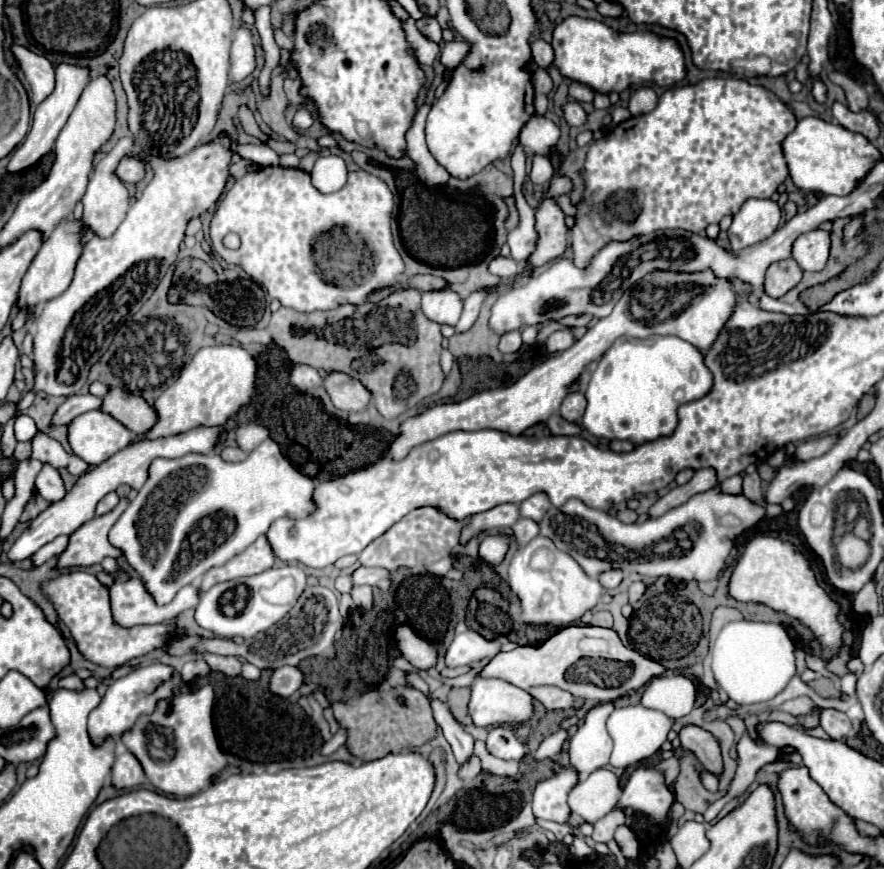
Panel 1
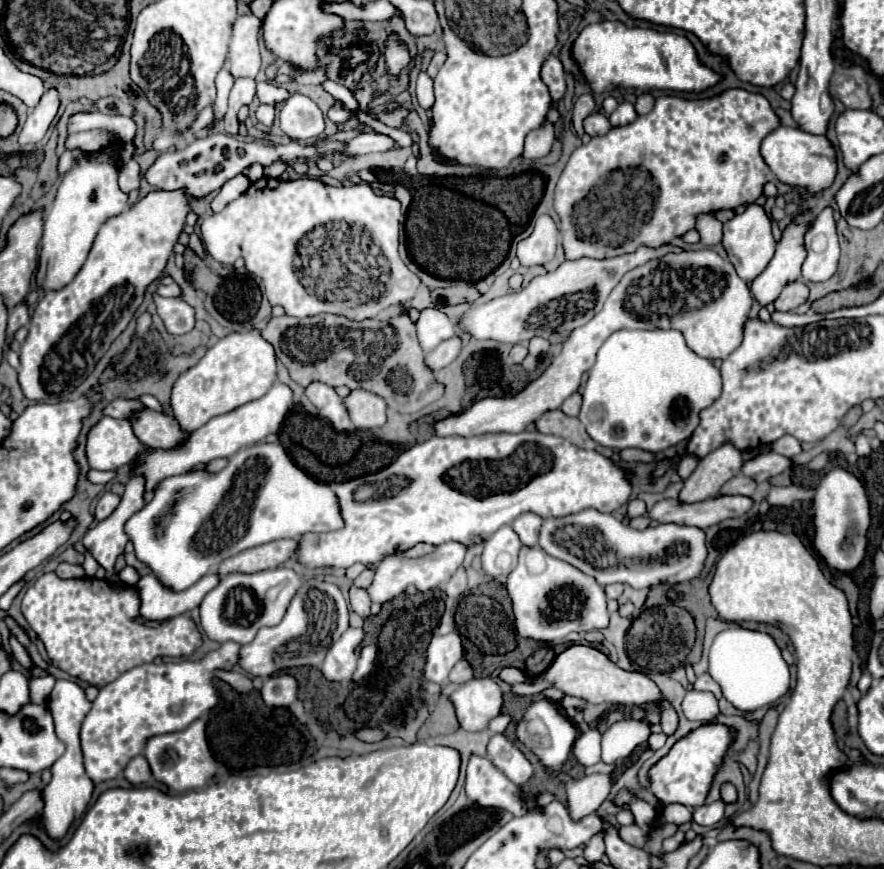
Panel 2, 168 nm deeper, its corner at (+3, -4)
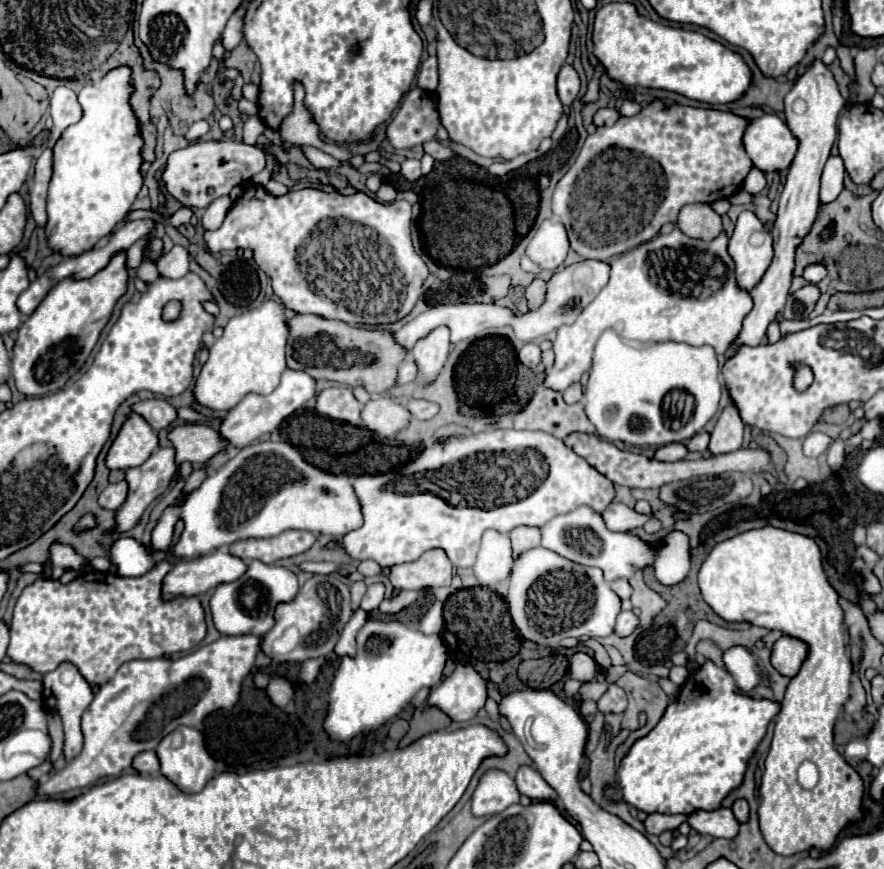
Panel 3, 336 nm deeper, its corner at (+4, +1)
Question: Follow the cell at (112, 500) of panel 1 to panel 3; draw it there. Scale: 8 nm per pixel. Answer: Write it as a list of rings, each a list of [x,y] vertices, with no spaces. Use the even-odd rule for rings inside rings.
[[[117,482],[109,484],[101,494],[99,494],[99,506],[107,510],[117,510],[127,498],[127,482]]]

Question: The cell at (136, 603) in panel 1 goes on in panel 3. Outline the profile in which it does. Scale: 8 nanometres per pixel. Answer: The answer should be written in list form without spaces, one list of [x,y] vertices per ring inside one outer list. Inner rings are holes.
[[[227,550],[213,552],[193,560],[177,560],[163,578],[161,598],[173,600],[179,596],[191,598],[205,594],[221,582],[233,582],[245,572],[245,562],[233,558]]]

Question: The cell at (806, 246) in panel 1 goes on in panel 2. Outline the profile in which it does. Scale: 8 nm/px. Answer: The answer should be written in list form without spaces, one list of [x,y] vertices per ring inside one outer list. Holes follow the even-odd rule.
[[[832,207],[822,209],[806,231],[806,251],[808,255],[802,265],[802,279],[828,281],[836,273],[840,257]]]

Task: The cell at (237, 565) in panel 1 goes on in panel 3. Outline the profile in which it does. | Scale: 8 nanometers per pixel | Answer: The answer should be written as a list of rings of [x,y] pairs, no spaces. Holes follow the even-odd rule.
[[[287,530],[273,538],[259,538],[259,540],[249,538],[249,540],[241,540],[241,542],[233,542],[233,546],[229,546],[229,552],[233,556],[241,558],[243,562],[261,560],[265,564],[275,564],[281,558],[297,556],[297,554],[309,550],[313,542],[315,542],[315,536],[311,532]]]

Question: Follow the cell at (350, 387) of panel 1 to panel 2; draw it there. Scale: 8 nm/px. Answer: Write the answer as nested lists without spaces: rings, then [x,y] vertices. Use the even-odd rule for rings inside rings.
[[[356,389],[344,399],[350,419],[358,429],[378,429],[386,425],[386,401],[370,391]]]

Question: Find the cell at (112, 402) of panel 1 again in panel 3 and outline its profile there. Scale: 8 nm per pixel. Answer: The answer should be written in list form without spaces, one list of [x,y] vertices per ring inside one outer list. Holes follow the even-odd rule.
[[[209,424],[173,426],[167,438],[175,448],[175,458],[179,464],[183,462],[205,464],[213,454],[225,450],[227,446],[227,442],[219,438],[217,428]]]

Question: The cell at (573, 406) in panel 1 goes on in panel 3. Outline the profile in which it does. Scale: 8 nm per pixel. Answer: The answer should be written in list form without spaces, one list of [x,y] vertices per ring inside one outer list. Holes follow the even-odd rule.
[[[575,382],[573,386],[569,386],[569,388],[563,392],[563,400],[565,400],[567,404],[575,404],[575,402],[579,402],[581,398],[583,398],[583,388],[581,388],[579,382]]]

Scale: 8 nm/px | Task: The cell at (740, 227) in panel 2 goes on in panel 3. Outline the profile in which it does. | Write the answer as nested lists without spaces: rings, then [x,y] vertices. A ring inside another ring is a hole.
[[[745,210],[739,214],[733,236],[729,238],[729,254],[735,262],[737,284],[751,290],[773,258],[773,236],[765,230],[755,212]]]

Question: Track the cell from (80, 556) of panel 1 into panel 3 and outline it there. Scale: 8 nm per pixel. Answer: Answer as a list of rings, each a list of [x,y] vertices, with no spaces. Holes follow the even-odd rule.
[[[159,448],[141,466],[125,470],[129,494],[125,504],[115,514],[119,534],[131,530],[139,522],[143,510],[167,490],[171,478],[175,476],[175,468],[175,450]]]

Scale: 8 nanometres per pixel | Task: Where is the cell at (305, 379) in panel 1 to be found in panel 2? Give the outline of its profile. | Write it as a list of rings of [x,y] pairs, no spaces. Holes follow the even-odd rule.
[[[312,383],[306,389],[306,397],[314,403],[314,407],[318,409],[318,413],[322,417],[332,421],[332,425],[338,431],[350,431],[352,429],[344,399],[332,387],[328,387],[324,383]]]

